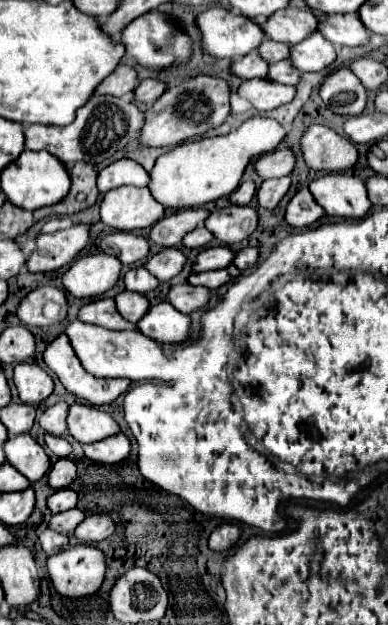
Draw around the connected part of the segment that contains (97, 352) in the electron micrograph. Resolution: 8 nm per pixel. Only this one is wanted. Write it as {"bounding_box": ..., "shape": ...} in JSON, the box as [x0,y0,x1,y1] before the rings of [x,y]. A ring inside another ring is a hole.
{"bounding_box":[65,320,171,382],"shape":[[[75,320],[65,328],[65,334],[69,336],[69,342],[77,358],[81,360],[83,368],[97,378],[127,378],[133,382],[139,380],[171,382],[171,362],[165,358],[161,344],[143,336],[139,330],[115,332]]]}

